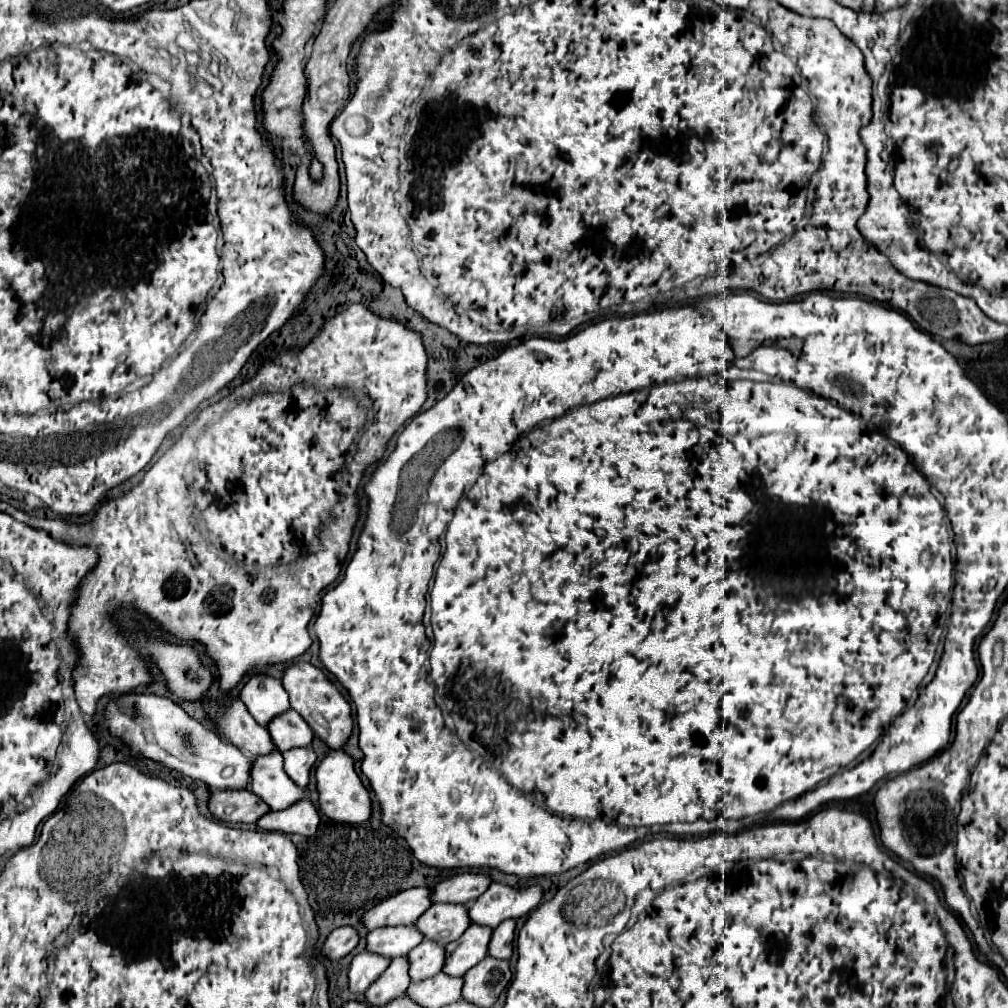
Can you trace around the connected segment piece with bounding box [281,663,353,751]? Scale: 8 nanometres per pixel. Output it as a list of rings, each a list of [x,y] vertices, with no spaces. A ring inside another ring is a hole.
[[[295,663],[285,669],[283,675],[283,687],[289,693],[291,707],[307,721],[307,725],[313,729],[313,733],[327,743],[329,749],[343,749],[347,739],[353,733],[353,717],[351,717],[351,705],[347,699],[339,693],[339,689],[325,677],[325,673],[311,663]]]

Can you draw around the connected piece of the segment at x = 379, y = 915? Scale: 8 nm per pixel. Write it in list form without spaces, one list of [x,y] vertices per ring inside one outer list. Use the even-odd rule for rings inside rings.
[[[415,887],[397,893],[367,911],[363,915],[363,923],[369,931],[387,925],[413,925],[433,905],[431,895],[433,891],[429,887]]]

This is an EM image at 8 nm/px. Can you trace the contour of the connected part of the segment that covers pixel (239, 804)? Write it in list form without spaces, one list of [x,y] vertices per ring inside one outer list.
[[[215,791],[211,793],[211,801],[209,801],[209,809],[215,817],[219,817],[221,821],[227,823],[257,823],[263,815],[267,815],[271,811],[271,807],[261,801],[259,805],[259,797],[249,791]]]

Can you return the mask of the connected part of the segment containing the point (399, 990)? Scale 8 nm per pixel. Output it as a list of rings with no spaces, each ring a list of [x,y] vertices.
[[[407,955],[395,957],[391,961],[389,969],[383,973],[383,977],[379,977],[379,981],[375,981],[375,985],[371,985],[371,989],[367,989],[365,999],[377,1007],[383,1007],[389,1001],[393,1001],[395,997],[403,995],[407,991],[409,983],[411,983],[411,977],[409,977]]]

